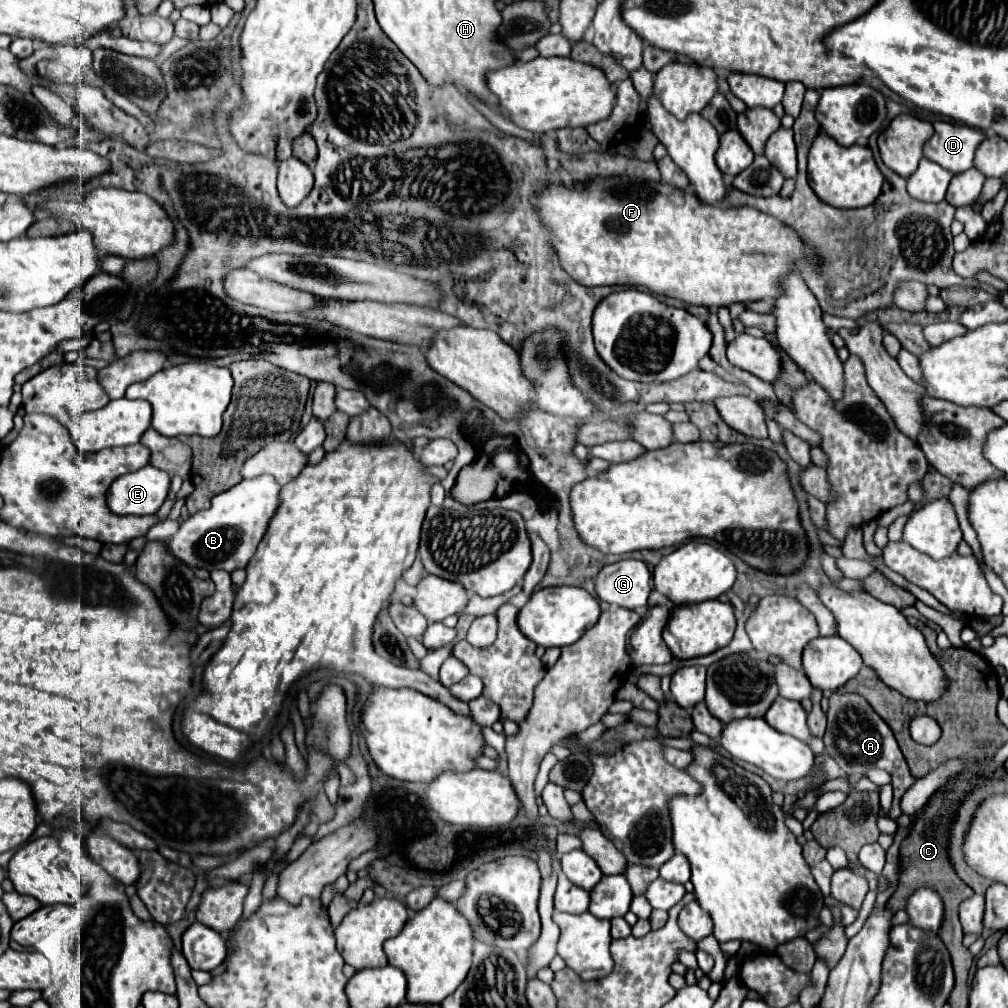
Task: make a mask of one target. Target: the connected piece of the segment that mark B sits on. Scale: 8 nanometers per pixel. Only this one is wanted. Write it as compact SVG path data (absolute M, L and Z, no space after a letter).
M271 475L243 479L229 491L215 495L213 507L183 521L181 529L171 539L167 539L169 549L189 567L205 567L209 571L225 569L229 573L235 569L245 569L281 503L279 489L281 485L275 483Z

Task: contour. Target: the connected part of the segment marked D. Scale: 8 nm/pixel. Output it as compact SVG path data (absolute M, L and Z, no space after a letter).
M937 121L935 133L923 145L923 155L951 173L963 173L973 167L973 157L985 135L959 123Z

